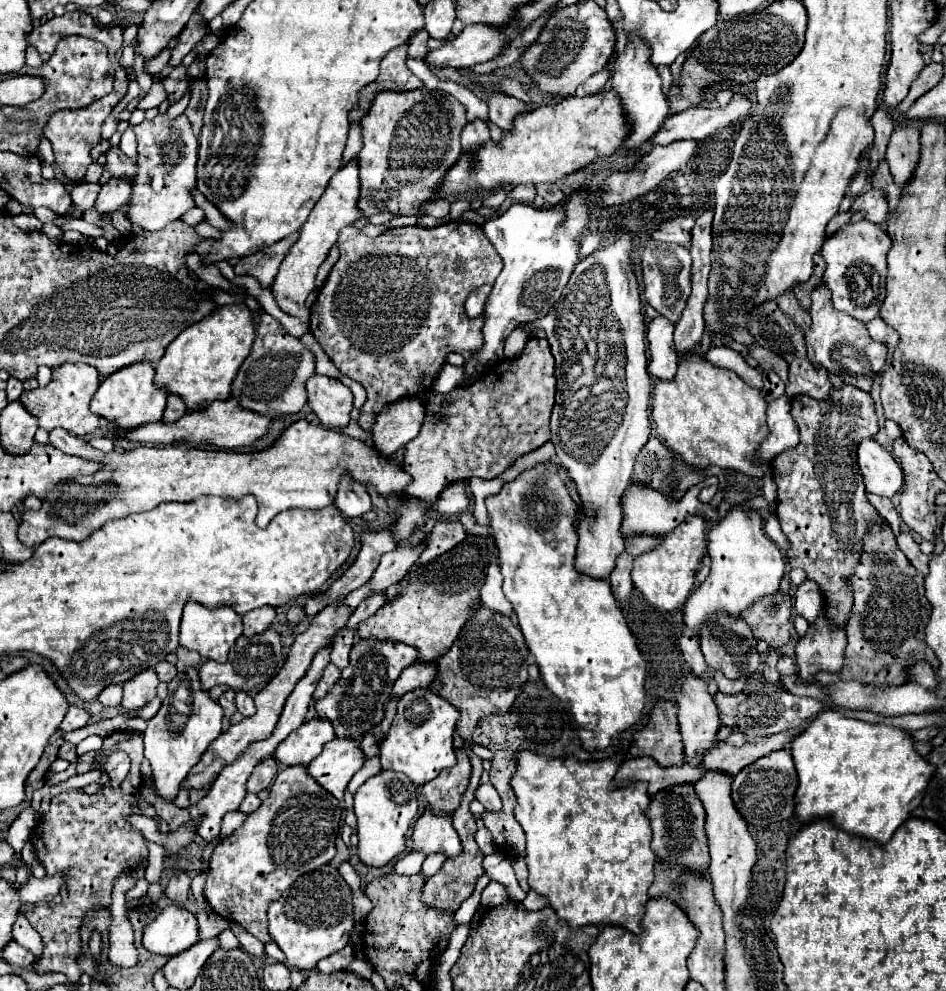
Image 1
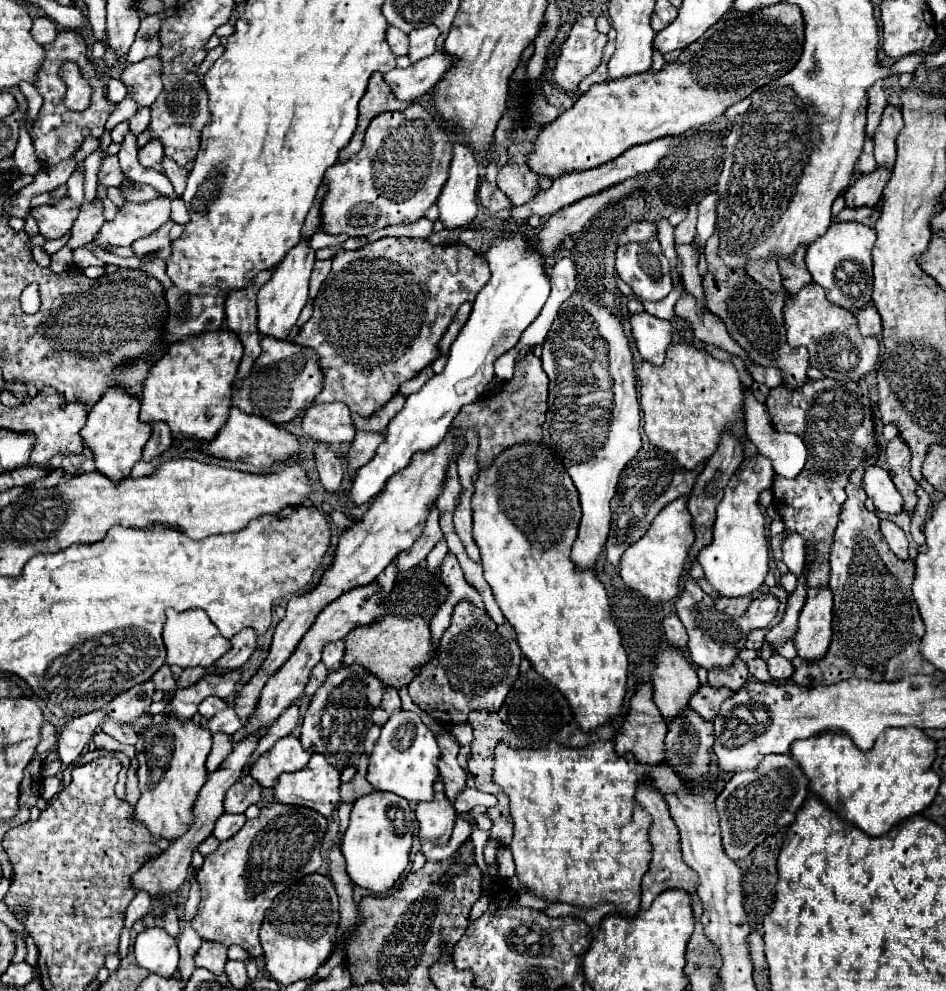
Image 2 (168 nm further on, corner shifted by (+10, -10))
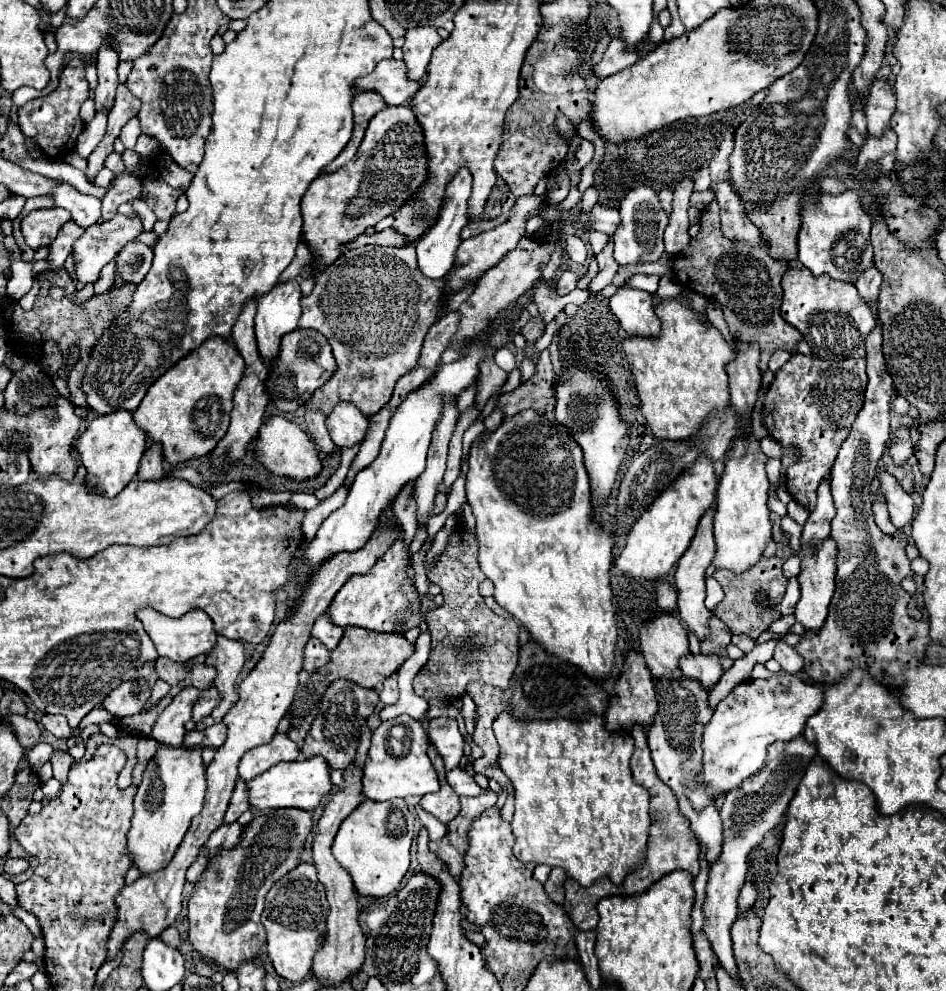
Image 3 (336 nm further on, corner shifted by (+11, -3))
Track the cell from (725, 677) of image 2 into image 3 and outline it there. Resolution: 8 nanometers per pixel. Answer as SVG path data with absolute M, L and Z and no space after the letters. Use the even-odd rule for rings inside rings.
M713 616L713 620L709 620L709 628L713 628L713 636L709 636L709 640L701 640L701 652L719 652L725 650L727 644L731 642L731 632L729 628L725 628L725 624Z

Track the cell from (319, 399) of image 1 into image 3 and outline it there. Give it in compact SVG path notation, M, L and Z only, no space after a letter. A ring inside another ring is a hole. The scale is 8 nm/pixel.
M351 402L337 404L335 410L327 416L329 436L339 448L351 448L355 444L361 444L367 428L369 420Z

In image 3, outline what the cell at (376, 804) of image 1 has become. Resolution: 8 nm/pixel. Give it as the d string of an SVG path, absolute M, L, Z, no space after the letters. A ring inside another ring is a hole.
M401 798L389 802L365 800L343 820L333 842L333 856L349 872L359 896L385 898L399 888L409 870L413 820L415 810Z

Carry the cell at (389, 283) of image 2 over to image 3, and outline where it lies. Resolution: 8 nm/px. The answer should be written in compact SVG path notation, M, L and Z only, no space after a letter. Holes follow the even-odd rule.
M413 246L353 248L345 254L341 254L335 260L335 264L325 268L325 272L319 272L319 276L315 278L313 292L301 300L303 314L299 320L299 328L315 328L327 336L327 340L333 348L333 356L337 360L337 370L313 394L309 404L319 408L325 414L329 414L335 408L335 404L339 404L339 402L355 404L365 416L373 416L375 412L379 412L389 402L397 380L417 364L425 334L437 322L439 312L441 310L445 310L445 312L457 310L461 306L461 302L465 302L471 296L471 292L475 288L473 284L467 284L463 290L451 294L443 306L443 286L445 286L443 278L431 280L421 274L421 270L417 268L417 258L415 258Z

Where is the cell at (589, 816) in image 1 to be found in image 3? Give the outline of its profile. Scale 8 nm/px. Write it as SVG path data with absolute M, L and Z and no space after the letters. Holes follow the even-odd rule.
M509 708L503 712L503 716L497 716L493 722L493 730L499 742L499 766L511 780L515 788L515 816L511 820L511 832L515 836L513 852L515 856L529 864L547 864L547 866L559 866L563 868L571 878L575 878L581 886L593 884L601 876L609 876L613 884L621 884L623 878L631 868L637 868L643 862L643 852L647 844L647 832L649 832L649 796L647 790L633 780L631 768L629 768L629 756L633 754L633 736L629 732L609 732L603 724L601 716L589 716L589 720L569 720L569 718L557 718L557 720L521 720L509 712Z

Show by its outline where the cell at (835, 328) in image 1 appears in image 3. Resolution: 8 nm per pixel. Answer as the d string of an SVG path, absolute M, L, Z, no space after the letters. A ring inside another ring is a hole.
M793 266L783 274L781 316L795 326L817 358L843 360L865 358L865 338L875 328L873 308L865 304L855 284L833 280L831 276L813 276L807 268Z

